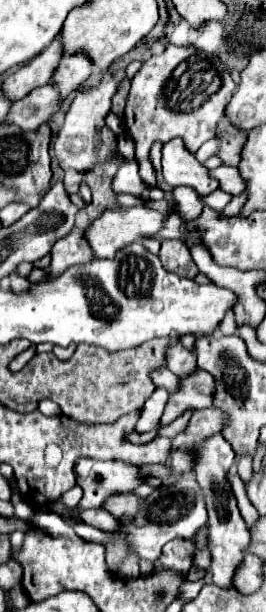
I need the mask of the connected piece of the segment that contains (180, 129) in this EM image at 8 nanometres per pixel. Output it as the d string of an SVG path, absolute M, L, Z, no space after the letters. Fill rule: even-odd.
M168 45L162 55L152 55L138 75L132 79L132 89L126 99L124 123L134 139L140 177L150 187L156 185L156 169L150 161L154 141L168 143L174 137L184 137L192 153L216 135L216 125L224 119L226 105L232 99L236 83L226 65L196 47Z

